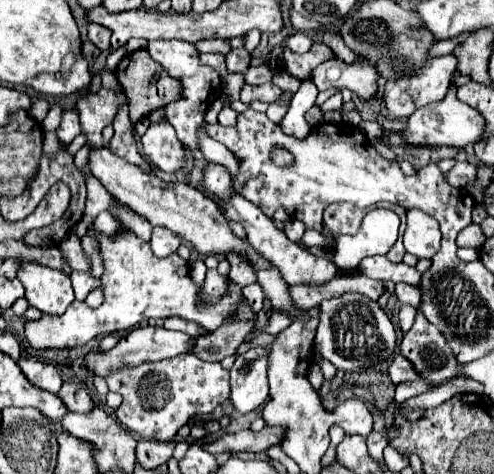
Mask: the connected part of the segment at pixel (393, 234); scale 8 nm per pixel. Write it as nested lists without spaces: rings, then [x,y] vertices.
[[[371,209],[359,233],[337,235],[334,264],[339,270],[358,267],[366,256],[385,255],[397,241],[399,217],[389,209]]]

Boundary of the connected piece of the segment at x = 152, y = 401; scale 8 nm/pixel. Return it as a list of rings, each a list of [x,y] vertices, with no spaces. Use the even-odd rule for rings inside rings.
[[[191,353],[127,367],[115,375],[109,375],[105,381],[109,391],[123,397],[123,403],[115,411],[121,425],[145,439],[157,441],[173,439],[179,427],[191,417],[213,413],[223,401],[229,399],[229,369],[225,369],[221,363],[201,361]]]

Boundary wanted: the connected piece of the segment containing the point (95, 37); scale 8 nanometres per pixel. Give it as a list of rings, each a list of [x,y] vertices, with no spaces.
[[[89,25],[89,39],[101,49],[109,49],[111,41],[109,41],[109,29],[105,29],[103,25]]]

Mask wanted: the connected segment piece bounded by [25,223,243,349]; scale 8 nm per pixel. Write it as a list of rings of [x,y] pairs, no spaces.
[[[123,223],[121,237],[117,241],[109,241],[109,237],[101,237],[95,225],[89,225],[89,235],[99,241],[99,255],[103,259],[103,275],[101,289],[105,293],[103,305],[97,309],[87,307],[83,301],[73,301],[73,305],[57,317],[49,317],[43,313],[39,319],[29,319],[25,323],[25,341],[31,349],[63,349],[63,347],[83,347],[95,337],[111,335],[115,331],[127,331],[147,319],[159,317],[183,317],[187,321],[195,321],[207,331],[213,331],[225,323],[225,319],[235,311],[237,303],[243,299],[239,285],[229,285],[227,295],[213,305],[197,305],[195,297],[199,287],[189,277],[189,263],[183,261],[177,253],[169,257],[155,257],[149,243],[139,239],[133,231],[129,231]]]

